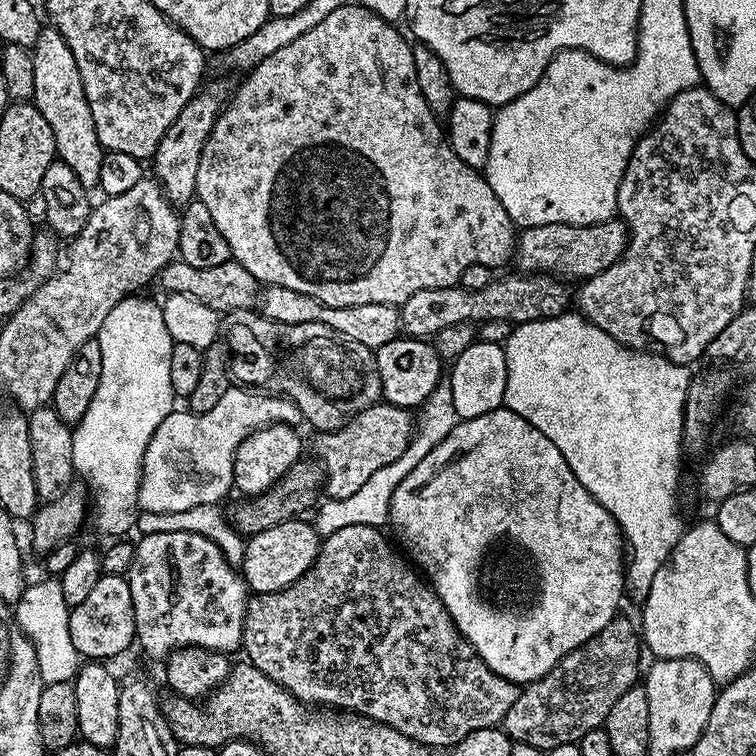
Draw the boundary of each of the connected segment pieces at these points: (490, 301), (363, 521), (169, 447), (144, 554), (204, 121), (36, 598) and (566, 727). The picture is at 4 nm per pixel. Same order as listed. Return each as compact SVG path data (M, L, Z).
M515 274L494 278L482 290L466 290L459 286L451 288L427 288L418 290L418 294L410 294L404 304L399 305L400 326L403 335L417 338L435 338L438 330L446 330L446 326L458 326L458 322L470 322L483 325L483 320L505 320L508 326L529 324L535 320L549 320L555 316L563 316L569 311L568 303L573 303L574 296L568 293L569 285L563 279L543 274Z
M441 382L434 390L434 394L430 394L428 401L419 409L418 423L415 425L412 441L410 446L406 446L402 458L390 462L390 466L382 466L382 470L377 470L370 477L370 482L366 482L366 486L358 490L358 494L350 494L350 498L341 500L325 499L314 512L316 531L321 537L325 537L334 534L334 530L342 530L342 526L380 528L387 525L390 502L394 490L398 490L398 484L410 474L410 470L414 470L414 466L418 466L418 462L422 462L422 458L426 458L426 454L430 454L430 450L434 450L434 446L438 446L438 442L442 442L442 438L446 438L446 434L450 434L450 430L454 430L457 422L458 417L454 410L454 398L450 394L450 386L446 382Z
M230 386L226 394L222 394L218 406L214 406L211 410L197 413L191 410L183 410L184 412L173 410L164 419L162 426L158 426L158 430L154 432L154 438L150 438L150 446L146 446L140 475L140 489L136 499L137 505L145 512L181 512L190 510L194 506L219 505L220 499L228 491L230 493L233 491L234 454L238 446L242 446L246 437L266 426L275 424L296 426L301 423L302 417L294 401L279 394L263 396L260 392L263 391L253 390L248 386Z
M163 532L162 534L141 535L135 541L136 553L130 570L126 573L126 579L130 586L130 598L134 602L134 622L136 623L136 640L144 647L144 652L152 660L163 661L177 648L208 648L211 652L235 653L235 648L241 647L244 639L244 619L248 613L250 589L243 575L222 554L222 550L210 538L202 534L190 534L189 532Z
M212 88L209 92L197 91L192 101L182 106L182 114L170 122L170 130L162 134L162 142L158 142L156 155L151 157L150 165L156 173L154 179L164 191L173 206L183 206L196 196L196 183L198 182L198 162L202 162L202 150L206 146L206 138L214 126L214 122L220 117L222 99L220 92Z
M43 578L37 584L29 583L22 598L14 606L16 625L28 635L38 658L38 674L42 682L72 682L82 667L82 658L74 650L74 641L70 639L69 607L66 598L62 598L62 586L59 579Z
M618 614L594 638L575 648L542 677L521 689L518 701L510 706L502 725L503 730L515 743L534 746L541 752L547 752L557 746L579 743L587 731L603 727L614 702L622 694L637 685L640 672L640 652L642 653L642 636L633 622Z

